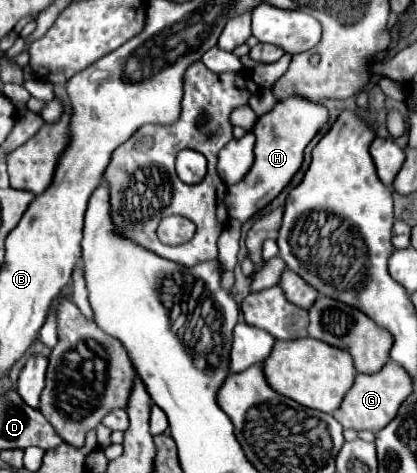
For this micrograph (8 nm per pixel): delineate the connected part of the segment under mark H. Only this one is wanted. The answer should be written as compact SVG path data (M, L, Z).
M298 97L280 101L268 113L258 117L252 129L252 133L256 135L256 149L254 149L256 161L242 181L228 187L226 193L228 215L232 219L238 219L240 223L246 223L260 209L264 209L272 199L276 199L300 169L304 161L306 145L314 139L314 135L326 121L328 121L328 111L324 105L316 105Z

